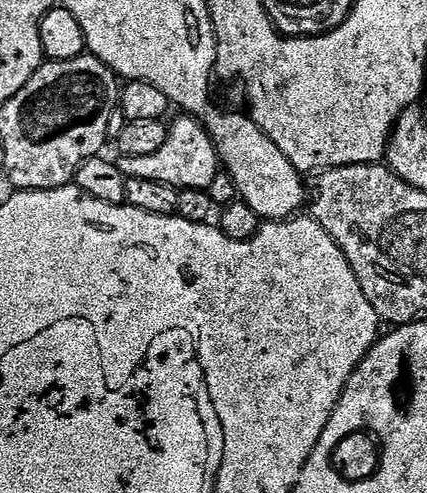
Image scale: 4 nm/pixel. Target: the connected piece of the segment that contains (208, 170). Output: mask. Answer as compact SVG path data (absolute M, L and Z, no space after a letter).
M185 113L182 119L172 120L169 136L158 152L151 157L124 157L116 160L117 167L131 179L159 182L165 186L176 188L177 191L203 191L208 189L217 176L219 160L213 139L207 129L192 115Z

